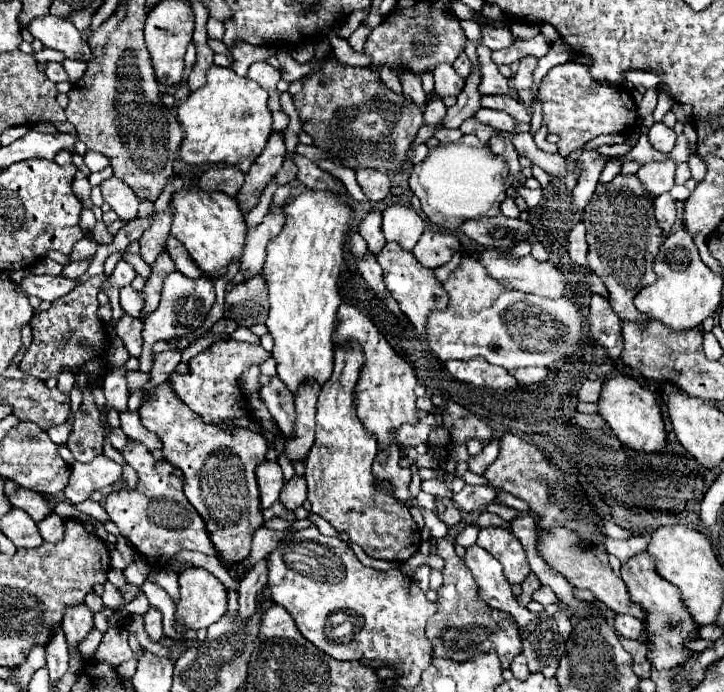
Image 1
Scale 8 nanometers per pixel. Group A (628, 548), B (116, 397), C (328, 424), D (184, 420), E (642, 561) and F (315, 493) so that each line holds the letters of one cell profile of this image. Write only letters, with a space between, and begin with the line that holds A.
A
B
C F
D
E

